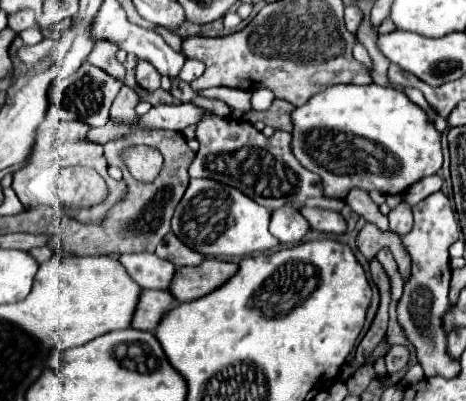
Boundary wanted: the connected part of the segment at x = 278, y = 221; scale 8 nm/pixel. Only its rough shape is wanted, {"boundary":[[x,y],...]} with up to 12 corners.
{"boundary":[[292,206],[274,210],[270,232],[280,244],[296,244],[310,230]]}

